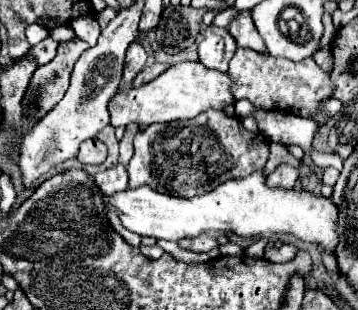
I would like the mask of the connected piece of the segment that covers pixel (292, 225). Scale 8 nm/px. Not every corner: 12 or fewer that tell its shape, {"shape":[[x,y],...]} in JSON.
{"shape":[[260,172],[196,198],[104,196],[138,236],[296,236],[334,254],[330,198]]}

